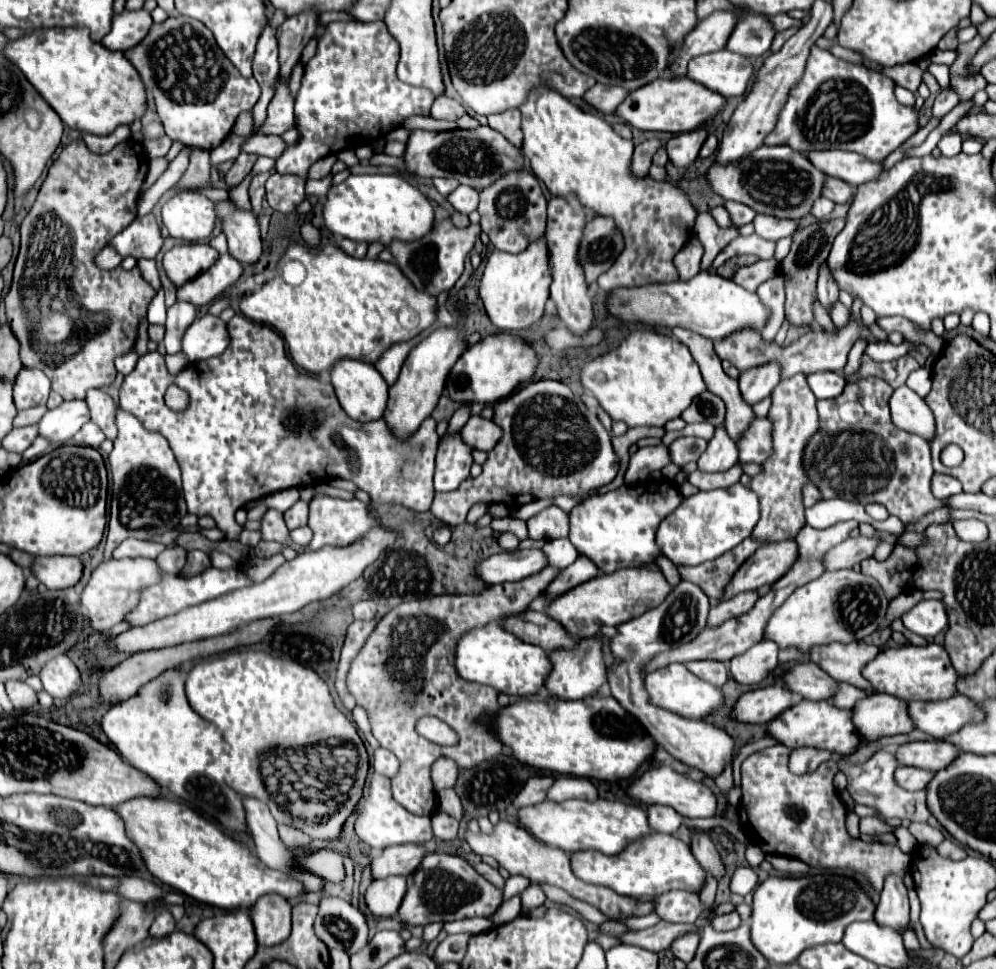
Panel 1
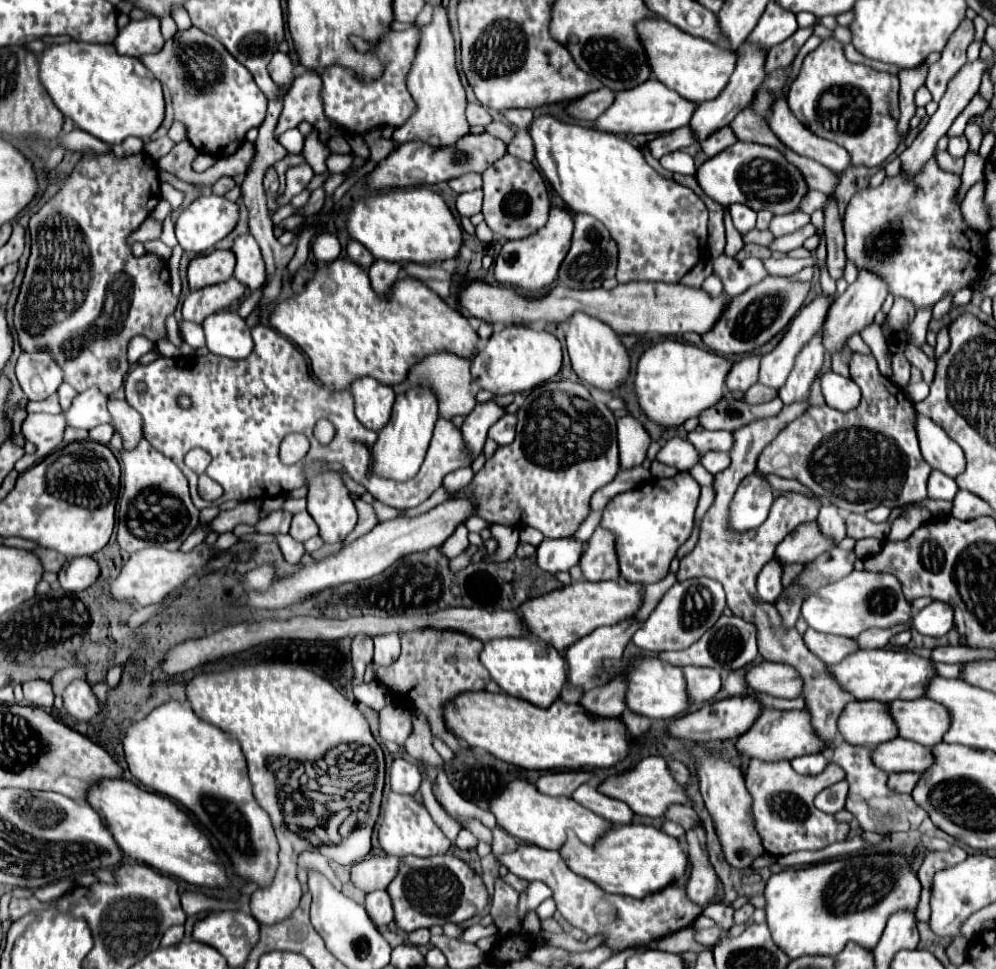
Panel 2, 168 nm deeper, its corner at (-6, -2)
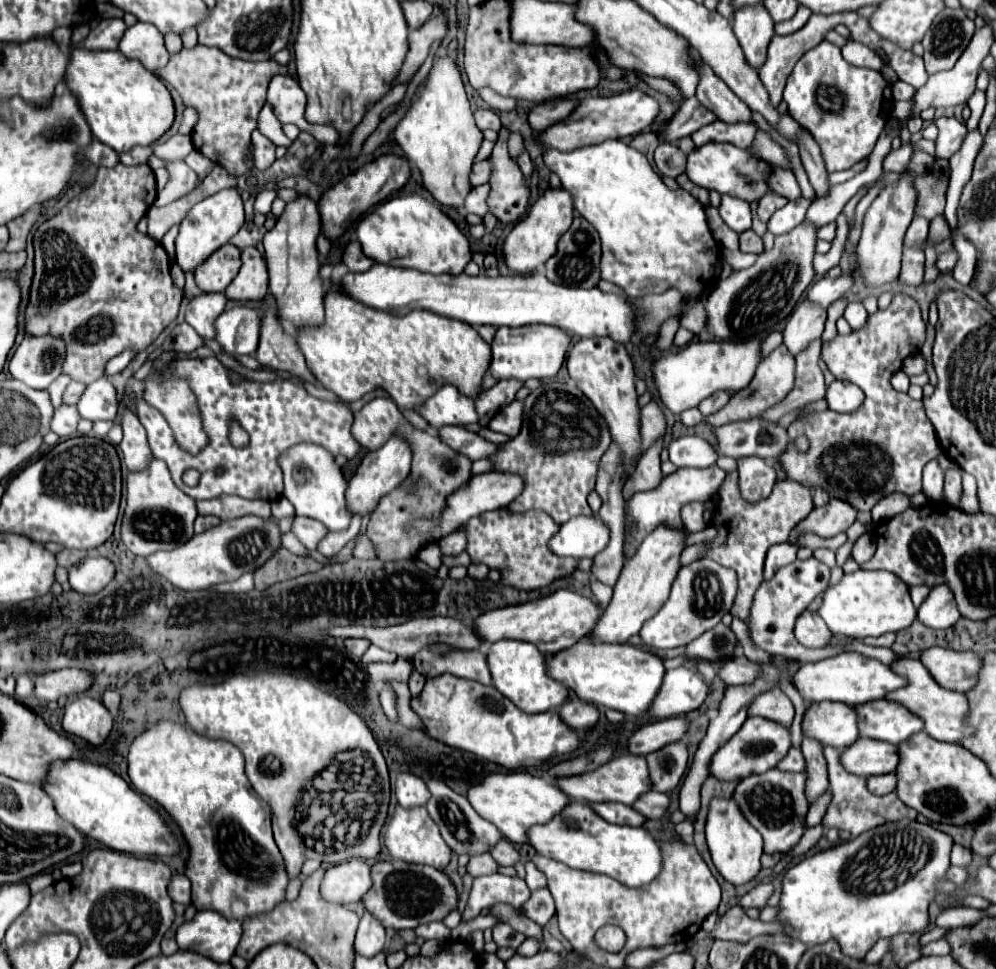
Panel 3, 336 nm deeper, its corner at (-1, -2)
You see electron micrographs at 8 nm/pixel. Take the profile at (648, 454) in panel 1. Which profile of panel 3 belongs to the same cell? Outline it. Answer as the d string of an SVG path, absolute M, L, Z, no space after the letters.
M681 437L669 445L669 459L677 467L705 469L717 461L715 449L701 437Z

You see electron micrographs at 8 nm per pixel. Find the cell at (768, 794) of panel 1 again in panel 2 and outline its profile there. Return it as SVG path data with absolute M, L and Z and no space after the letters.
M750 759L750 767L746 773L746 789L752 795L754 829L762 837L764 849L772 857L782 857L792 851L818 851L832 843L844 841L850 833L850 825L838 823L834 815L828 815L814 805L818 791L842 781L844 777L844 769L836 763L830 763L824 773L812 777L798 775L790 767L790 761L766 763L760 759Z

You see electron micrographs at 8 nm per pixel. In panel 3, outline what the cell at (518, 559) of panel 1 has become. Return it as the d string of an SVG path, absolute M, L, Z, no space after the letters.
M577 515L561 525L559 533L551 539L549 547L555 555L563 557L595 557L607 547L611 533L597 515Z

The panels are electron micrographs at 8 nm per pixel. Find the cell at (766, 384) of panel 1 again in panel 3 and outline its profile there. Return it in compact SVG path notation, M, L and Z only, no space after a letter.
M843 273L837 279L823 277L813 283L813 287L807 293L807 299L811 299L813 303L819 303L821 307L827 309L833 301L843 297L851 289L853 283L855 283L855 277L851 273Z

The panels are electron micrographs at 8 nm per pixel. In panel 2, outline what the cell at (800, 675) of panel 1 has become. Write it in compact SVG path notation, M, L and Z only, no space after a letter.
M764 661L748 671L746 681L756 693L766 693L784 699L804 697L804 681L800 673L790 665Z

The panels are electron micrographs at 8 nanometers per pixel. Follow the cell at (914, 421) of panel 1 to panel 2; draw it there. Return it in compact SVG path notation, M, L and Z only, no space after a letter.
M914 413L914 429L918 435L920 451L924 459L938 471L956 477L964 469L964 453L960 445L950 439L950 435L932 419L922 413Z

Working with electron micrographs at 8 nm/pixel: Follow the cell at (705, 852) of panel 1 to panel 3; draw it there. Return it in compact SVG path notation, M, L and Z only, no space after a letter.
M647 791L639 795L639 799L633 803L633 809L643 813L647 819L661 819L667 813L669 797L659 791Z

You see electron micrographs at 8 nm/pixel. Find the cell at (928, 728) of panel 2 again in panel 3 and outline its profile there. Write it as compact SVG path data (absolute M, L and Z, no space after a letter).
M887 699L855 705L855 713L859 735L867 739L899 745L923 729L923 723L919 723L915 715L911 715L905 707L899 707L899 703L889 703Z

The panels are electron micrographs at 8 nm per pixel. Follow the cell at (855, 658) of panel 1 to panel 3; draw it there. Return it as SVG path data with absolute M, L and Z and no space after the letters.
M805 609L803 615L795 621L795 637L805 647L825 647L831 639L831 631L817 615L817 611Z

